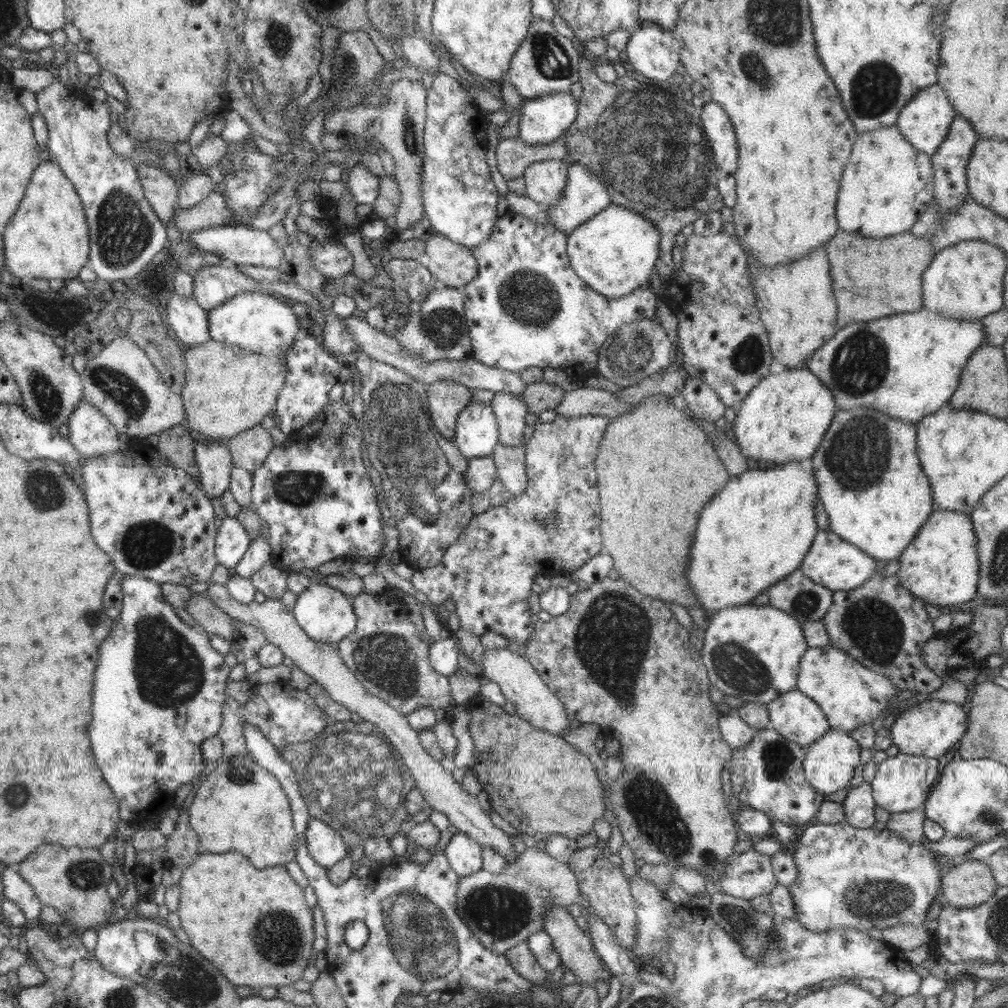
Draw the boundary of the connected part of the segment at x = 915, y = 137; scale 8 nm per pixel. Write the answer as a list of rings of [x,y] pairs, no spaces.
[[[932,84],[919,90],[907,101],[906,106],[899,112],[895,125],[902,133],[902,136],[904,136],[918,152],[932,156],[942,142],[944,142],[950,125],[956,115],[957,112],[950,104],[946,91],[940,84]]]

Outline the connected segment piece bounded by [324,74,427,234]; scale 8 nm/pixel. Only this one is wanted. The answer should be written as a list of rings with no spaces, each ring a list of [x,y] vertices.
[[[396,74],[393,81],[386,88],[386,104],[372,107],[368,104],[354,103],[343,105],[333,113],[325,113],[324,129],[326,133],[341,131],[350,132],[352,137],[361,143],[379,143],[391,155],[395,162],[393,177],[401,193],[401,204],[394,225],[397,234],[411,228],[424,217],[422,205],[422,170],[425,157],[423,132],[426,120],[427,90],[419,78],[401,77]]]

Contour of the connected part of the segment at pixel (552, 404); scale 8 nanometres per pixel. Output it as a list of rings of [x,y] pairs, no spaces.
[[[546,381],[527,383],[524,392],[525,405],[530,413],[537,416],[545,410],[555,410],[565,393],[561,387]]]

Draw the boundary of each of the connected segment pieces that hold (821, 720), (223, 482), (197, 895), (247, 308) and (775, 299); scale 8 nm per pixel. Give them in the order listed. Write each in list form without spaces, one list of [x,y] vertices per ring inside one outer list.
[[[797,689],[770,702],[767,711],[769,727],[803,748],[832,730],[818,704]]]
[[[197,440],[195,464],[199,470],[199,482],[209,498],[218,499],[229,490],[233,466],[228,448],[218,442]]]
[[[238,852],[200,854],[194,864],[182,872],[179,887],[182,898],[178,914],[190,944],[232,984],[250,986],[255,991],[264,986],[288,986],[300,980],[306,966],[313,962],[313,909],[304,899],[303,888],[296,884],[283,866],[258,870]]]
[[[241,292],[224,304],[207,311],[209,335],[239,350],[278,356],[292,346],[299,330],[299,320],[283,299],[263,292]]]
[[[828,243],[800,260],[788,264],[763,266],[742,247],[747,258],[750,280],[756,297],[759,318],[769,336],[771,355],[788,368],[805,368],[807,360],[838,330],[836,302],[828,274]]]

